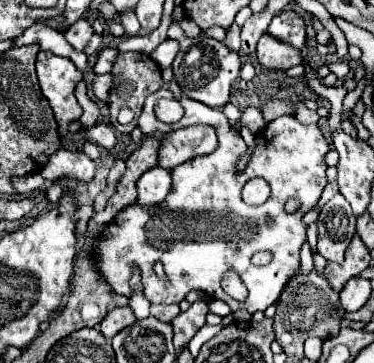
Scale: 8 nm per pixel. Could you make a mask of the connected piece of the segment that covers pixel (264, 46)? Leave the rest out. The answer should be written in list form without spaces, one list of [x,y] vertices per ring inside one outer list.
[[[264,33],[258,41],[256,51],[258,63],[266,69],[290,69],[294,65],[300,65],[300,53],[286,41],[280,41],[268,33]]]

